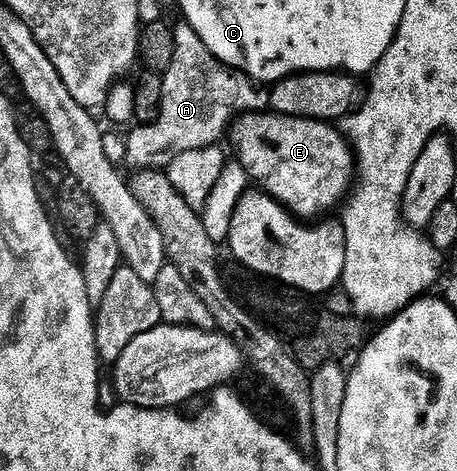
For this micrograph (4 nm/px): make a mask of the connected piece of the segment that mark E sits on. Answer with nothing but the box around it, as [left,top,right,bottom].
[230,111,357,221]

